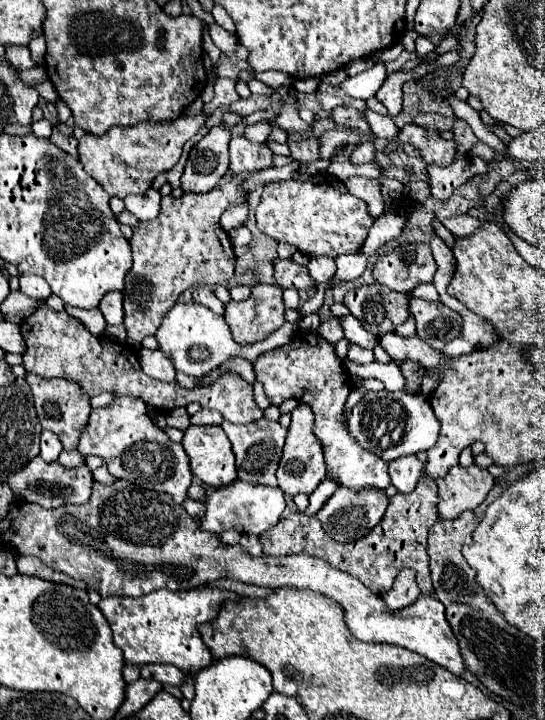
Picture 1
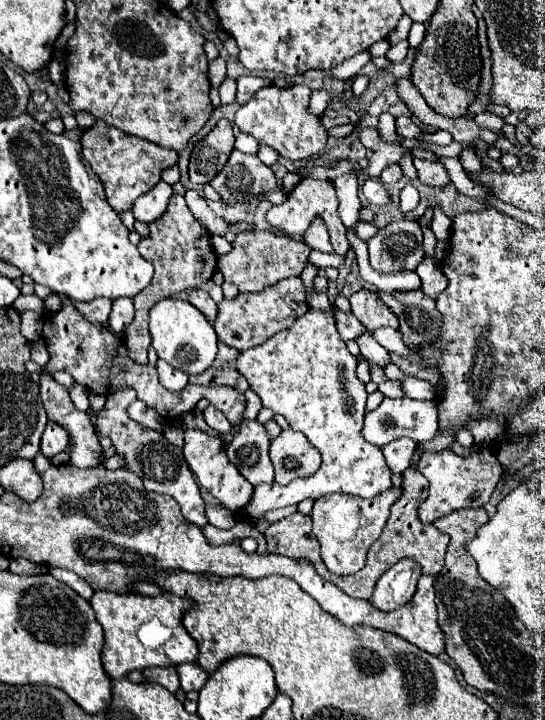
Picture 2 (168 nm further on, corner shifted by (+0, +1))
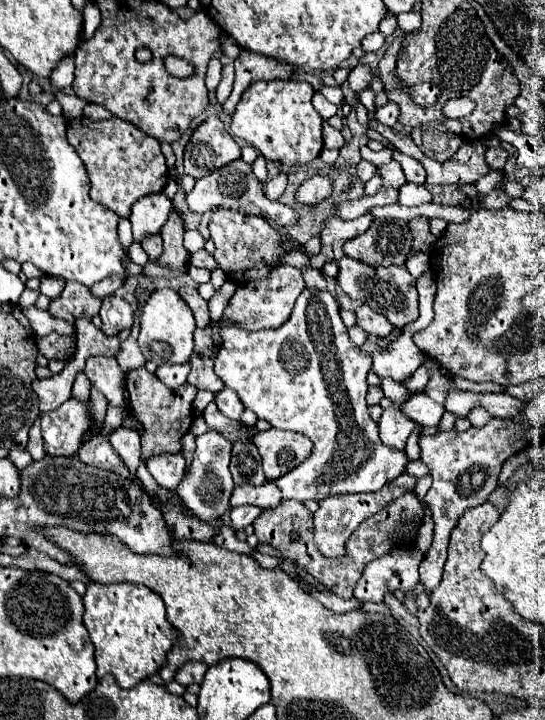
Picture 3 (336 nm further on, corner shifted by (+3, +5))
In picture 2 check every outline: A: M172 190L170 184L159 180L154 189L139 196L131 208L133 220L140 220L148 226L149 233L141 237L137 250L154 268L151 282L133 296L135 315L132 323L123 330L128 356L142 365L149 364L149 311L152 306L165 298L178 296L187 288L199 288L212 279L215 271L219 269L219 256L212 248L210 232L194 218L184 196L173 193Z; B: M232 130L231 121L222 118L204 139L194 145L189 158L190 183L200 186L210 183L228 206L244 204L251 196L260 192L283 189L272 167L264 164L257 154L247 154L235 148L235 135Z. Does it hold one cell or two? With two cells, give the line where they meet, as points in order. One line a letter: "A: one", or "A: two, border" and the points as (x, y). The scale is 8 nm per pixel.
A: two, border (172, 192), (163, 212), (147, 225)
B: two, border (234, 146), (221, 170), (211, 182)

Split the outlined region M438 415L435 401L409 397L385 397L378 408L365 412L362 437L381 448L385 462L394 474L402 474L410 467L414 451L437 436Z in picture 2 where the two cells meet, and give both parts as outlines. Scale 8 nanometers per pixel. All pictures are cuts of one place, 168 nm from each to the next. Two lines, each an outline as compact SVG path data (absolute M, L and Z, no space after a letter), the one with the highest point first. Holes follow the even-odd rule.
M385 397L378 408L365 412L362 437L368 443L383 448L398 438L410 438L418 447L437 436L438 415L435 401L417 400L409 397Z
M398 438L381 448L388 468L394 474L402 474L410 467L414 451L417 449L418 445L410 438Z

